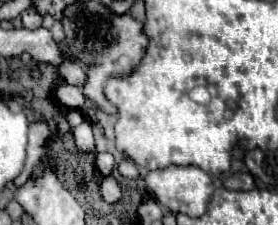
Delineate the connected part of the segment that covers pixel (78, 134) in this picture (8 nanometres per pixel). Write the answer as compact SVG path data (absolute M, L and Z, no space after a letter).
M82 122L80 126L76 126L72 130L74 134L74 140L76 140L76 146L82 154L90 154L90 152L96 152L96 144L94 144L93 130L90 128L90 122Z

